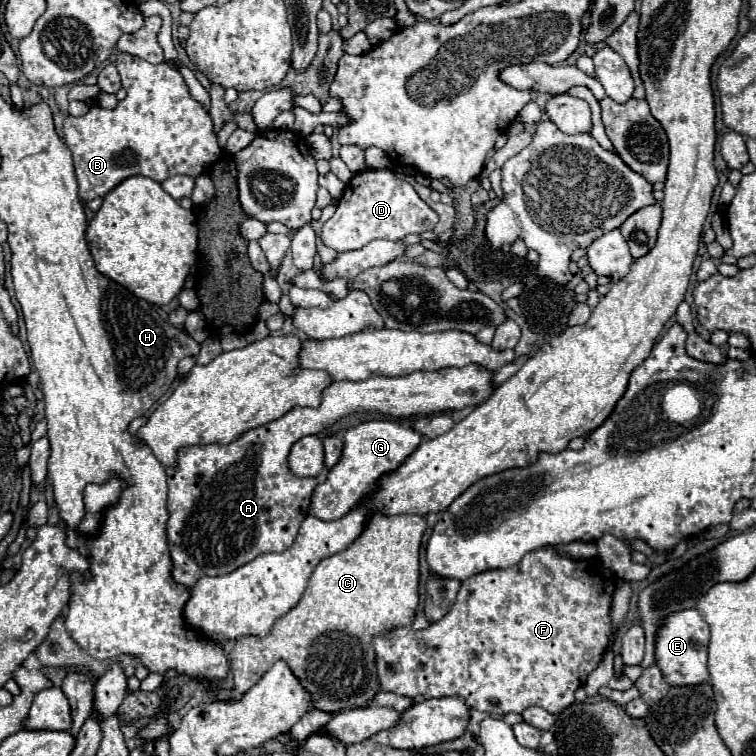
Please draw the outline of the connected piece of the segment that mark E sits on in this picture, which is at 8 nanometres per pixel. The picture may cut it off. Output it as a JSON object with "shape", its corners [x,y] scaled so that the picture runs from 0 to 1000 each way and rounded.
{"shape":[[[902,806],[886,811],[878,819],[878,827],[868,837],[868,880],[876,888],[876,896],[884,906],[926,906],[937,901],[934,861],[937,861],[939,835],[934,821],[921,806]]]}

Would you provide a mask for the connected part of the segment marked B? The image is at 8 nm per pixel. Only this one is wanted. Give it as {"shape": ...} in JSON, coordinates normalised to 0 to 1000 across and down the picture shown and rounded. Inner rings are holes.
{"shape":[[[156,70],[153,78],[167,131],[151,144],[122,142],[108,155],[87,155],[85,189],[95,200],[106,263],[138,261],[169,234],[190,231],[209,242],[228,231],[262,234],[294,202],[278,149],[262,136],[230,89],[201,86],[180,73]]]}

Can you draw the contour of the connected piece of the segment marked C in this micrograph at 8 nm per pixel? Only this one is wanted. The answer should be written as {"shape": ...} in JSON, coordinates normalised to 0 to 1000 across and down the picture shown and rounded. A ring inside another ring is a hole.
{"shape":[[[492,681],[481,705],[458,729],[450,729],[421,745],[397,798],[362,824],[357,840],[328,840],[312,848],[304,864],[312,917],[325,917],[368,872],[373,872],[381,877],[397,906],[410,917],[410,927],[418,938],[431,943],[447,943],[487,935],[487,930],[503,914],[503,901],[497,890],[497,861],[492,856],[492,845],[497,840],[516,837],[524,829],[540,829],[548,821],[548,811],[553,803],[556,761],[553,729],[561,700],[563,689],[553,681]]]}

